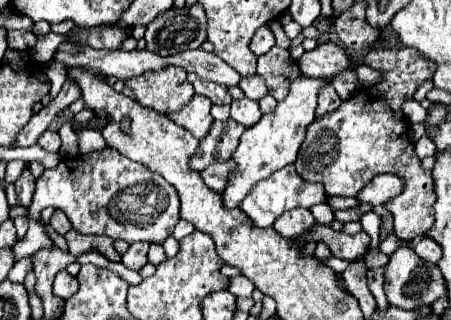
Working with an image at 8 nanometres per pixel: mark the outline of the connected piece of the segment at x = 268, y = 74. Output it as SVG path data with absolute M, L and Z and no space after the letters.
M273 46L271 52L257 58L257 76L261 76L267 82L269 94L277 102L281 102L289 92L291 80L301 76L301 70L297 62L291 58L289 50Z

